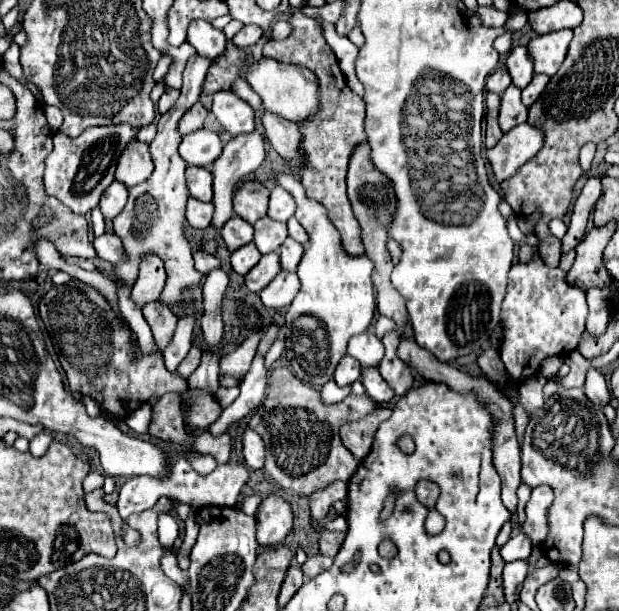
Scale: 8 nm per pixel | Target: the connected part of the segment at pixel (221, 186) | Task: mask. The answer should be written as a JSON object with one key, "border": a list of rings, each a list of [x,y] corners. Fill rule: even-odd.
{"border":[[[255,129],[253,133],[245,133],[239,137],[233,137],[225,147],[221,157],[213,163],[211,173],[213,173],[213,205],[215,205],[215,213],[213,213],[213,221],[211,227],[221,231],[221,227],[229,221],[229,217],[233,217],[233,195],[235,189],[239,187],[241,179],[245,179],[249,173],[253,173],[265,159],[265,137],[261,129]]]}

